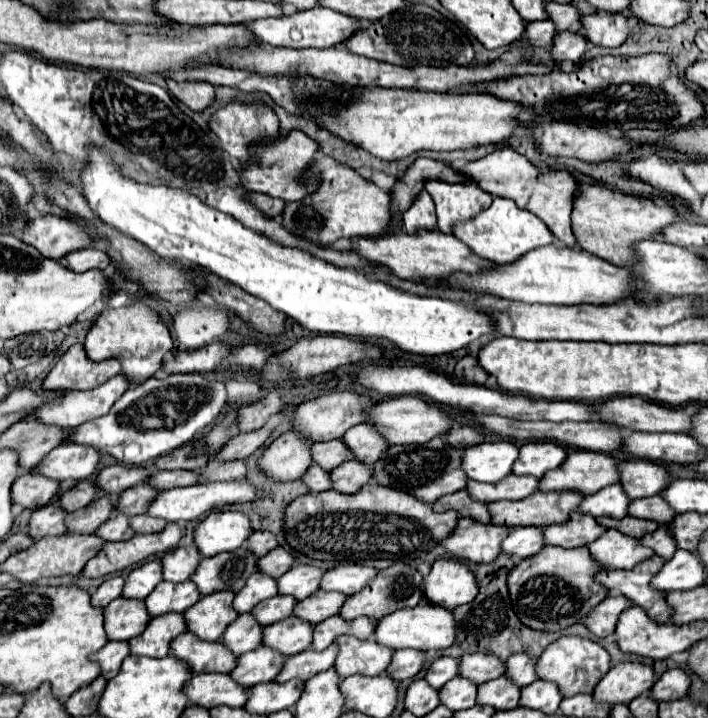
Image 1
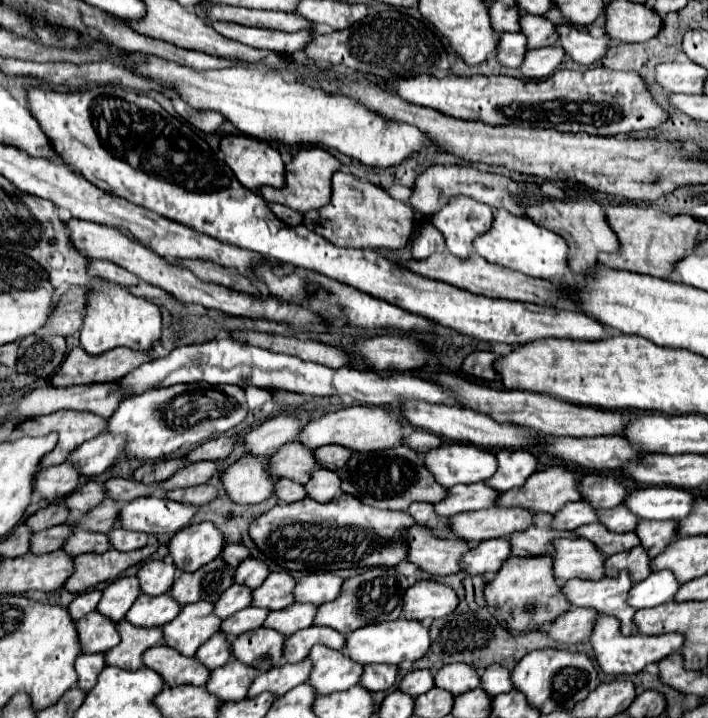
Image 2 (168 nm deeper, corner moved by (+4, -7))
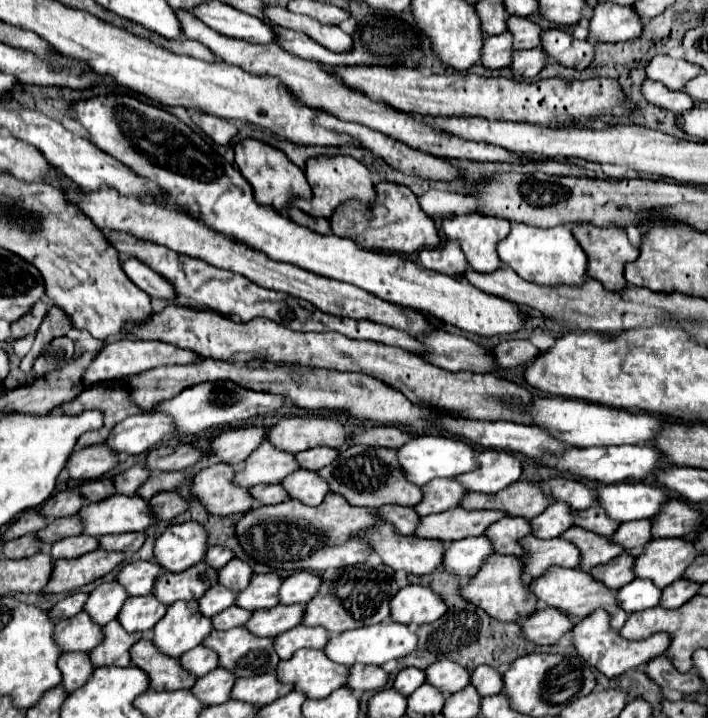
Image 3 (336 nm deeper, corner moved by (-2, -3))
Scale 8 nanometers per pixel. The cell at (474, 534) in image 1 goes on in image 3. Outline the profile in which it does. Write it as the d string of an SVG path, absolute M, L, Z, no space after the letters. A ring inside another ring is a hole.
M383 521L371 527L371 531L363 531L363 539L371 543L373 553L377 553L387 567L415 575L437 571L445 551L441 541L399 535L389 523Z

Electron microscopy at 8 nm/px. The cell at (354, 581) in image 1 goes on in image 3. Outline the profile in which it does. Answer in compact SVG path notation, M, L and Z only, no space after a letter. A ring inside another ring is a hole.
M297 571L281 581L279 587L279 603L293 605L293 603L309 603L319 589L319 577L311 571Z

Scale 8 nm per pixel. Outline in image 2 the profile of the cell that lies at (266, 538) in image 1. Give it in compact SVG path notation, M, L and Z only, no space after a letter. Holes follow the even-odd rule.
M229 543L229 545L225 545L225 549L223 549L221 555L223 555L225 563L237 567L241 561L245 561L245 559L251 557L251 551L245 545L241 545L241 543Z

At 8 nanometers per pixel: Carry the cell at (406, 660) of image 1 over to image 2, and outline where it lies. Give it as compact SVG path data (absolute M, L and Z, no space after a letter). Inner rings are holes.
M365 665L365 673L361 677L361 685L369 691L387 691L395 685L399 675L397 665Z

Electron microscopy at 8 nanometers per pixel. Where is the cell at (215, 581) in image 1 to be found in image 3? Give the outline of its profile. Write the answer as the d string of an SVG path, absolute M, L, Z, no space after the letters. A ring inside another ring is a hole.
M199 561L195 563L195 567L189 567L187 571L181 573L165 571L165 575L157 579L153 595L165 605L171 605L179 599L183 601L199 599L215 583L217 583L217 569Z

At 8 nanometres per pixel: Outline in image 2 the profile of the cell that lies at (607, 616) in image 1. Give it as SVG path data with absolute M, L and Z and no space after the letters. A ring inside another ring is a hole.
M587 607L567 611L559 619L555 619L555 623L549 629L549 635L555 641L563 641L563 643L587 641L589 635L593 633L593 623L597 623L599 617L601 615L597 615L595 611L589 611Z

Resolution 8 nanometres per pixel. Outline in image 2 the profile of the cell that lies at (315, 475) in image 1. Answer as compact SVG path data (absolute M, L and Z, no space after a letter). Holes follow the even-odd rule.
M279 479L277 489L275 489L275 497L281 503L293 503L293 501L301 501L307 497L305 485L301 483L293 483L291 479Z

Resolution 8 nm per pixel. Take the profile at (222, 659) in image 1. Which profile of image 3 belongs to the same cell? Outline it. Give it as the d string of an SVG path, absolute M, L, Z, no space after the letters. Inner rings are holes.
M139 639L131 651L131 665L139 667L141 671L147 673L151 689L165 689L165 691L175 691L175 689L191 689L195 683L195 677L187 673L181 665L179 659L163 655L151 639Z

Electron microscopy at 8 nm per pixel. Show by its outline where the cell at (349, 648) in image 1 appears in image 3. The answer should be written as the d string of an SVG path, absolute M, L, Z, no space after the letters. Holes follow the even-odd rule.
M299 649L275 669L281 683L291 683L295 691L303 691L309 699L325 699L331 691L343 687L347 673L347 667L333 663L319 649Z

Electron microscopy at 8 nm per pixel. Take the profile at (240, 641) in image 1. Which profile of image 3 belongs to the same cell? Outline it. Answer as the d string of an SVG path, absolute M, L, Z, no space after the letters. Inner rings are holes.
M199 645L199 647L183 653L179 657L179 663L183 663L183 667L187 667L187 671L191 671L191 675L203 677L217 667L217 655L211 649Z

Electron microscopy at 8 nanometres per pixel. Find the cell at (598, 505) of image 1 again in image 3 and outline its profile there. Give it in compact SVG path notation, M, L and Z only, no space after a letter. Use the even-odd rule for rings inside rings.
M555 501L541 515L533 517L529 521L529 525L531 525L531 535L535 535L539 539L551 539L555 535L561 535L569 527L573 527L571 507L567 503Z

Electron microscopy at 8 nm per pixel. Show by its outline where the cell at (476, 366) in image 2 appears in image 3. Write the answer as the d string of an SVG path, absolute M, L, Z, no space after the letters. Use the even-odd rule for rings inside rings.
M503 341L495 349L495 359L501 367L515 367L521 363L531 363L541 349L537 349L531 341Z

